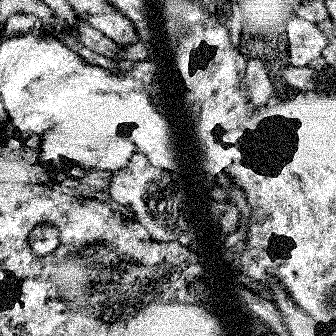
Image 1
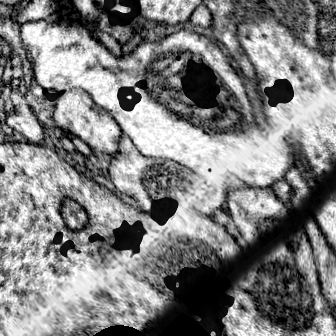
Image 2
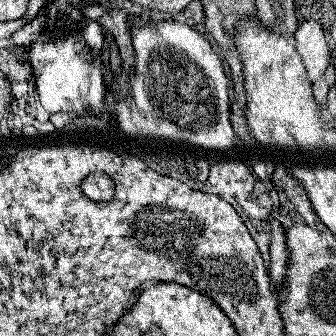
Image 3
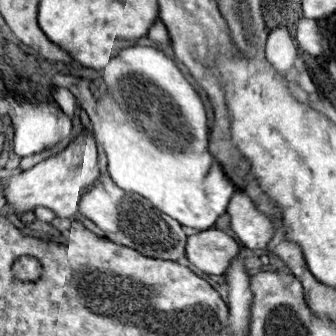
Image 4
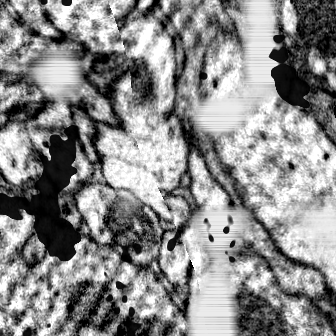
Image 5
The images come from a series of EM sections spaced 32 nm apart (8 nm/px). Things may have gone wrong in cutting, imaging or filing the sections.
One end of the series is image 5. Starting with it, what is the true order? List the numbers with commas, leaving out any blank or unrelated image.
5, 4, 3, 2, 1

